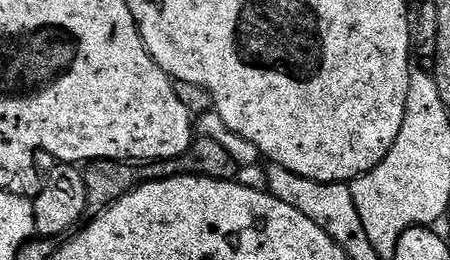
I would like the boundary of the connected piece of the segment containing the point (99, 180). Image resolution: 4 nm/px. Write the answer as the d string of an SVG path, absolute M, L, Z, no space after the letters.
M203 136L197 137L186 152L176 158L164 158L160 162L135 163L131 160L117 160L115 158L101 158L99 162L89 162L83 167L86 196L88 197L89 215L101 214L109 210L122 196L132 190L137 190L146 182L160 182L163 178L178 178L182 174L192 174L195 178L209 178L219 182L231 182L237 177L238 167L234 156L218 144L218 140L210 140Z

